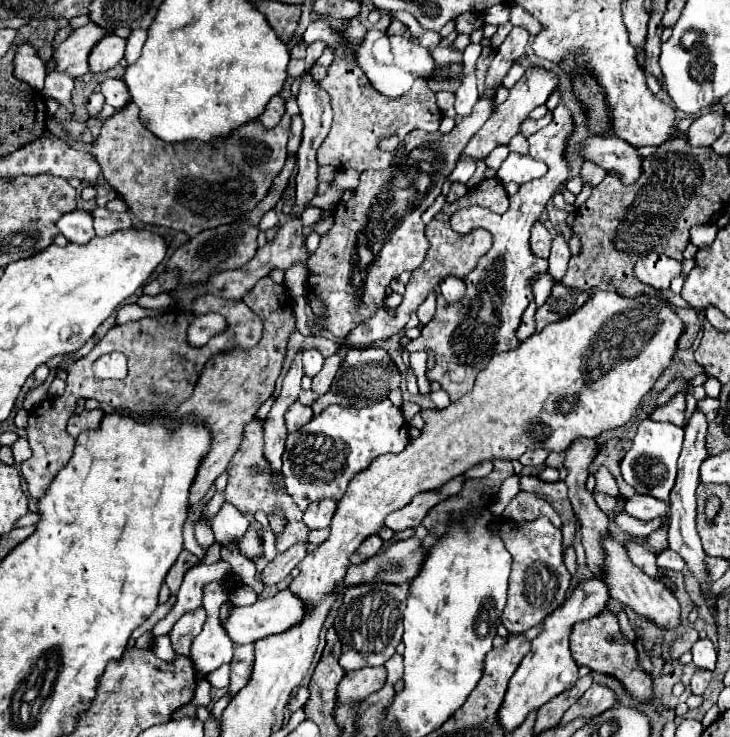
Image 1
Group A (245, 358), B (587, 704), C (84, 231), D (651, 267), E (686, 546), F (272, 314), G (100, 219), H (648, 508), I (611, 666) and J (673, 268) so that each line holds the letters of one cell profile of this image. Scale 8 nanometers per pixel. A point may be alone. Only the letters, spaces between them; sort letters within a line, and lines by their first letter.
A F
B
C
D J
E
G
H
I

